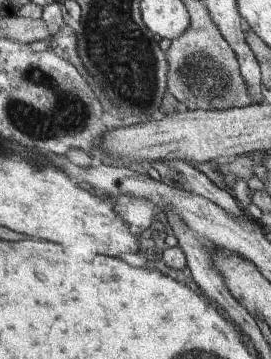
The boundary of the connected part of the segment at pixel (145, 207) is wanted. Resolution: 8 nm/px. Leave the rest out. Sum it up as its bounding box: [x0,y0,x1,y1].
[113,195,160,231]

